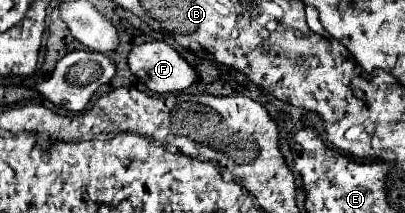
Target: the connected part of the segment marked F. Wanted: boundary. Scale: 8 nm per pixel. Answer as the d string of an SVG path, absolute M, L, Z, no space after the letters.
M166 42L134 46L128 64L132 74L144 80L144 84L158 94L186 90L198 78L194 68Z

